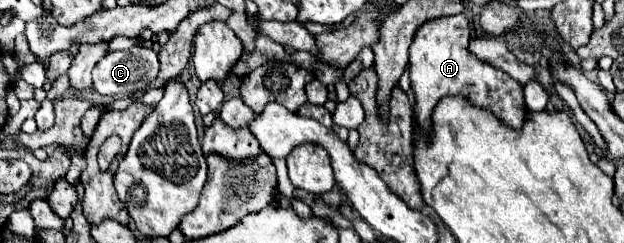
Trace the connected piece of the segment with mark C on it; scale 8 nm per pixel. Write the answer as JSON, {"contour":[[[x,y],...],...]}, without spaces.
{"contour":[[[131,47],[131,49],[125,49],[125,51],[111,51],[111,53],[107,53],[107,57],[103,57],[95,65],[95,69],[93,69],[93,87],[101,95],[111,95],[111,97],[131,95],[139,89],[145,89],[151,81],[155,81],[157,71],[159,71],[159,57],[153,49]]]}

